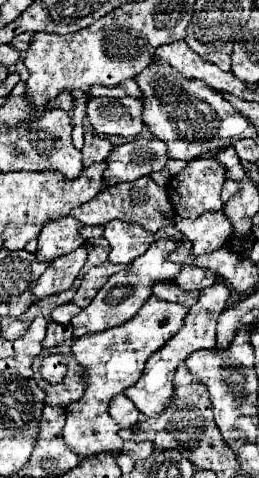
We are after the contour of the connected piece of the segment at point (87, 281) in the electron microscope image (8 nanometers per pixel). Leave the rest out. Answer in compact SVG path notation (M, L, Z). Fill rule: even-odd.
M104 261L102 265L90 269L84 277L82 277L82 283L74 295L74 303L80 305L80 307L86 307L92 303L92 299L96 297L96 293L100 291L100 287L104 287L104 283L108 281L110 275L122 271L124 265L114 265L110 261Z

